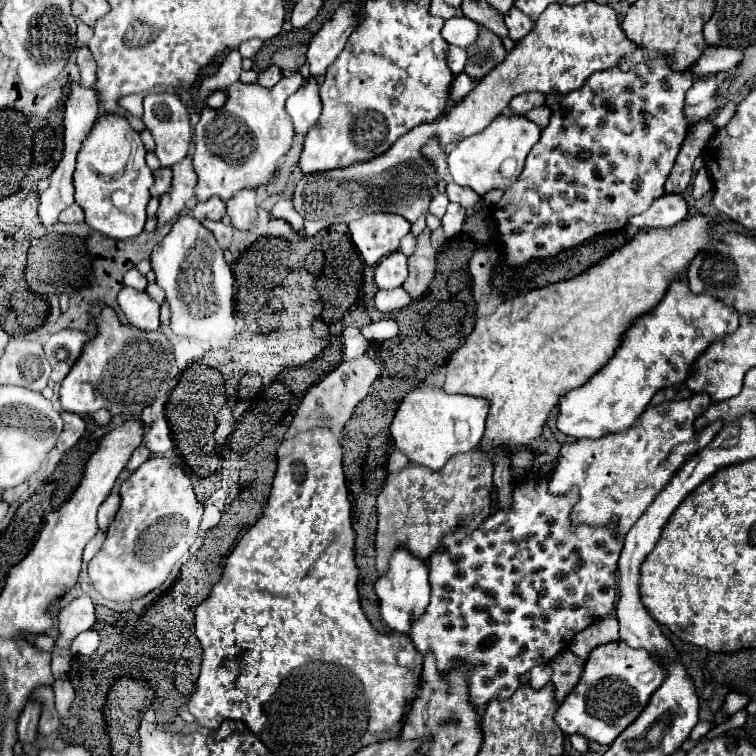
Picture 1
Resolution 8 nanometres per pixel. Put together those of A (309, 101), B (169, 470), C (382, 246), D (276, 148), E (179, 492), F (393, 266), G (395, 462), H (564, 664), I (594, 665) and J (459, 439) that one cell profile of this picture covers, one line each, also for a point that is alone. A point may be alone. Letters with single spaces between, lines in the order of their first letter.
A
B E
C
D
F
G
H
I
J

